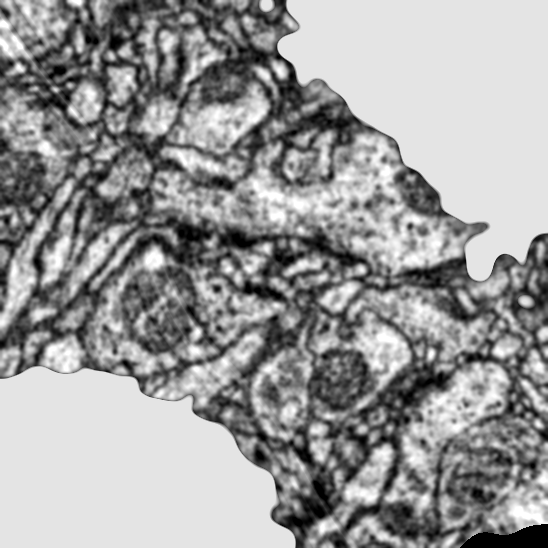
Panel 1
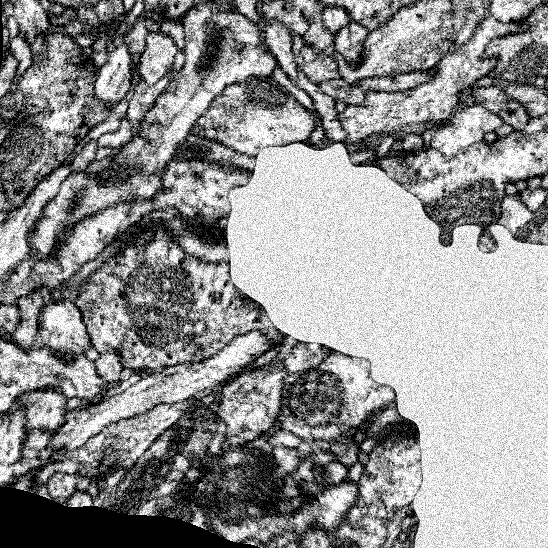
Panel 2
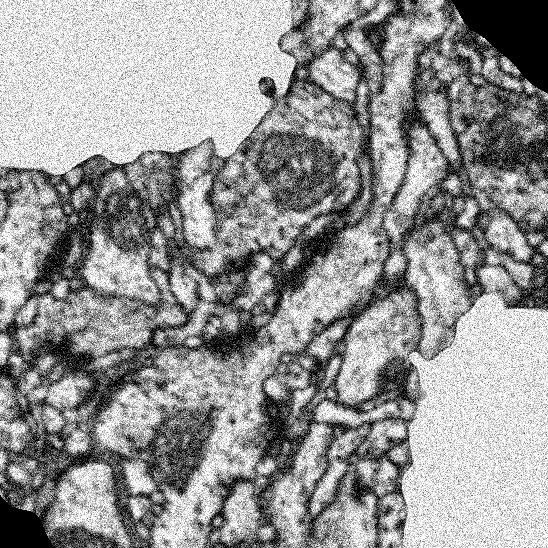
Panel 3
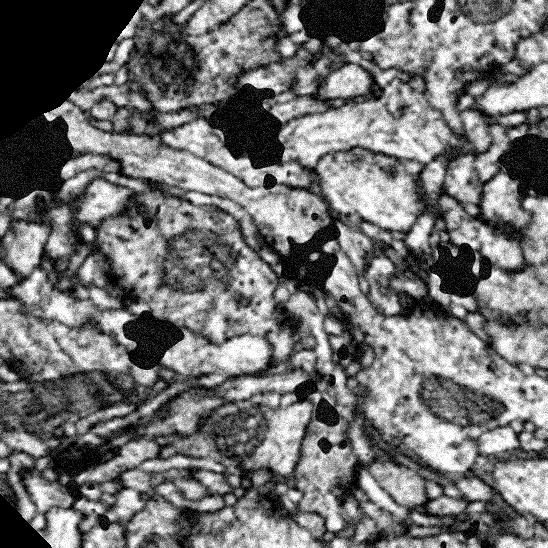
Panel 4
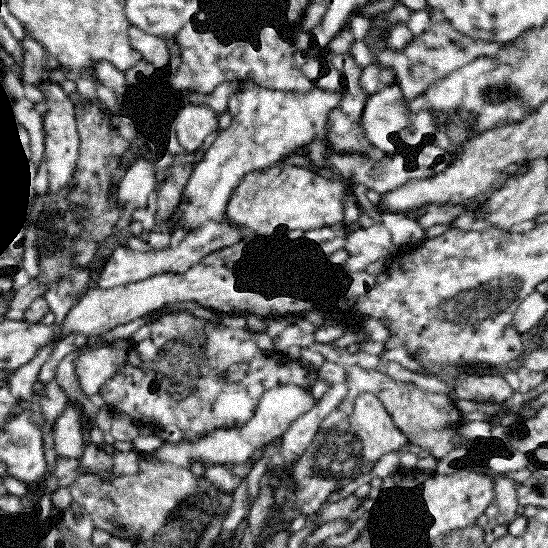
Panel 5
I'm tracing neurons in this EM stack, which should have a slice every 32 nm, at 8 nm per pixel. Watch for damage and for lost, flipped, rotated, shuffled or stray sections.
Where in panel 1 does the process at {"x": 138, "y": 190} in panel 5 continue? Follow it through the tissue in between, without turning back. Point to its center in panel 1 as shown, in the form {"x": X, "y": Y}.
{"x": 86, "y": 101}

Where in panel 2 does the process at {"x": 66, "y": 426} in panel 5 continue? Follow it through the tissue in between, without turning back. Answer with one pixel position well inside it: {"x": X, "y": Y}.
{"x": 46, "y": 407}

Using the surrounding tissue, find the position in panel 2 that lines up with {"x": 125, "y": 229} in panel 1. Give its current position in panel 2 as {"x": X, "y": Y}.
{"x": 123, "y": 219}

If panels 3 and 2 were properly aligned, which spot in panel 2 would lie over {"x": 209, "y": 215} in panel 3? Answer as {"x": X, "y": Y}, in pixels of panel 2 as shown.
{"x": 233, "y": 345}

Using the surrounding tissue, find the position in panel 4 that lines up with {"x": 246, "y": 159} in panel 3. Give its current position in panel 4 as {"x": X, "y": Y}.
{"x": 185, "y": 305}

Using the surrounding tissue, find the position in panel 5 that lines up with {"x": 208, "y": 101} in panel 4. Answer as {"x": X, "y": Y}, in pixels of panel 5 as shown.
{"x": 113, "y": 227}

